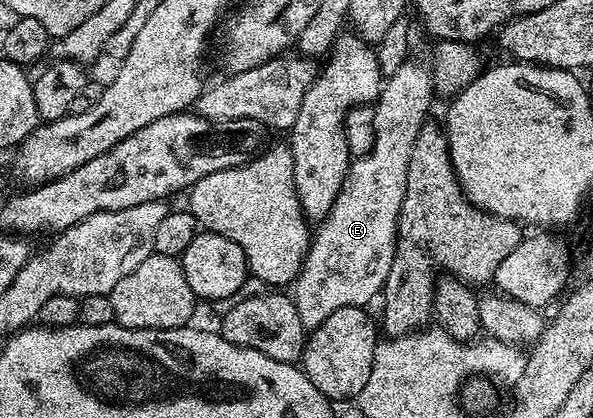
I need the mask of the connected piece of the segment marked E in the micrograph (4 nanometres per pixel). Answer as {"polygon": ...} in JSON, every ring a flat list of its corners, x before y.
{"polygon":[[407,62,383,81,380,96,374,105,374,146,370,146,367,154,355,157,349,163,344,185,340,187,338,198,332,202,332,209,319,221,317,228,320,229,317,232,315,229,311,237,304,265,290,292,305,330,326,322,334,310,342,310,346,306,368,306,375,296,377,299,381,295,396,253,396,231,402,198,406,194,406,166,410,166,410,150,414,150,414,138,418,136,418,130,429,119,428,107,432,104,432,96,432,73,425,65,423,68,420,64]]}

